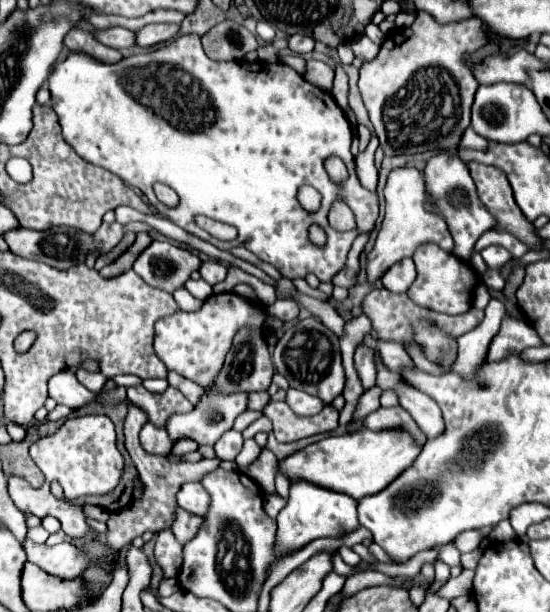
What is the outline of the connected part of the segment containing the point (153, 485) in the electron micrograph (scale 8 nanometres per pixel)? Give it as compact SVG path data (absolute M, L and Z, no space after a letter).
M130 406L128 408L128 416L126 416L126 422L124 422L124 436L126 436L126 450L130 452L138 472L140 472L140 480L144 482L146 490L144 490L144 496L136 502L132 502L132 506L124 506L120 508L118 512L112 512L110 514L110 528L106 534L98 534L96 538L110 544L114 550L116 548L122 548L126 542L134 540L136 536L144 534L146 530L150 532L160 532L162 528L168 528L170 526L170 520L174 520L174 508L176 508L176 500L174 500L174 492L178 492L178 488L184 484L184 482L196 482L200 476L204 476L206 472L210 470L216 470L218 468L218 458L202 458L200 462L180 462L180 464L172 464L168 462L166 456L150 456L148 452L144 452L140 448L140 442L138 442L138 432L140 428L146 424L146 414L136 408L136 406Z

